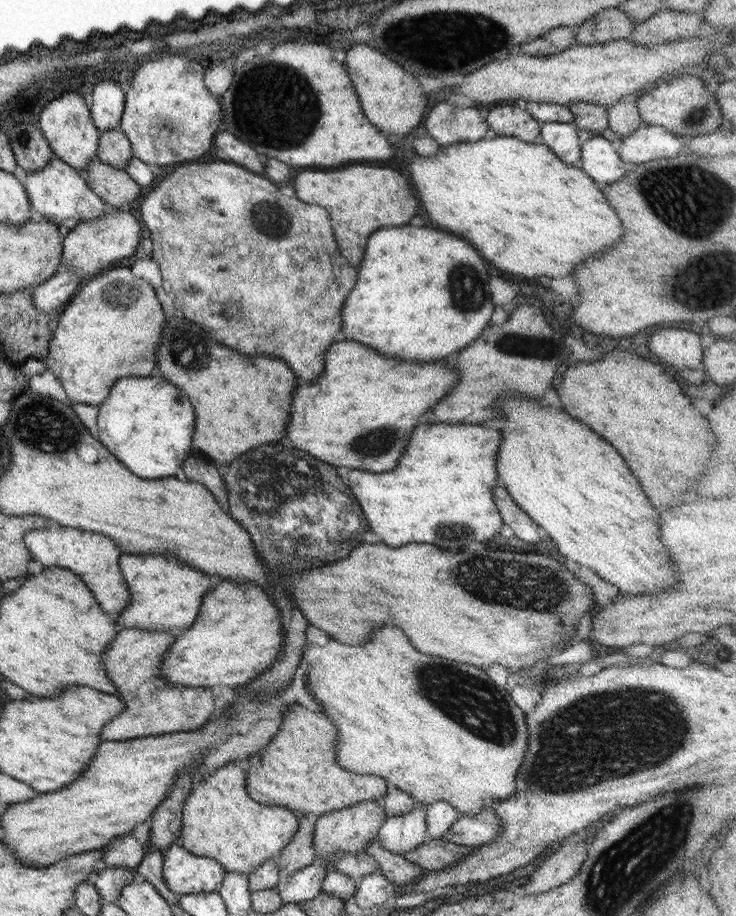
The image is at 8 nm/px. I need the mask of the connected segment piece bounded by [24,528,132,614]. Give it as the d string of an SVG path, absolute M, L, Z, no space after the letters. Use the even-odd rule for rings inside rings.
M50 528L50 530L26 532L24 542L34 560L42 562L44 566L60 566L60 568L71 570L80 577L82 582L92 590L94 598L98 600L104 612L112 614L126 608L132 594L128 594L128 586L118 568L120 548L104 534L84 532L75 528Z

